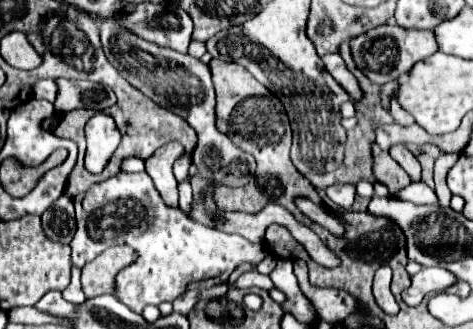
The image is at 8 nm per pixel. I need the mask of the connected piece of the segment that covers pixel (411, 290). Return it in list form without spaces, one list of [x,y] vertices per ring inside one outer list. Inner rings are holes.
[[[423,268],[415,276],[411,276],[411,286],[407,290],[403,290],[401,296],[403,296],[405,304],[417,306],[425,298],[425,294],[445,290],[453,282],[457,282],[455,276],[451,272],[447,272],[445,268]]]

